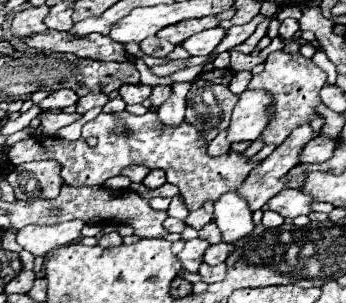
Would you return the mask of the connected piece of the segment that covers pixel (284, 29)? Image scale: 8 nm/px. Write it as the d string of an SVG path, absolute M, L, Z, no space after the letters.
M288 18L288 20L284 20L282 24L280 24L280 36L284 38L284 40L294 40L294 34L298 32L298 22L296 20L292 20L292 18Z

